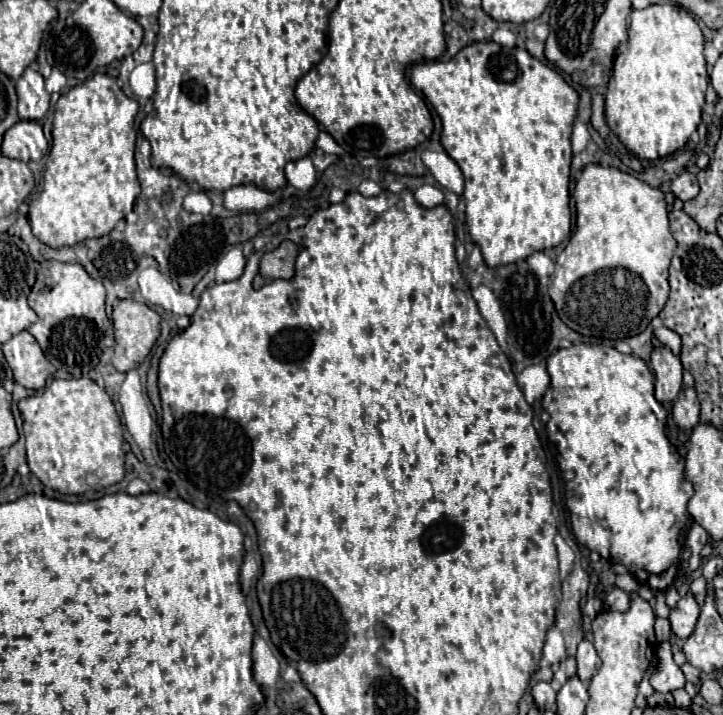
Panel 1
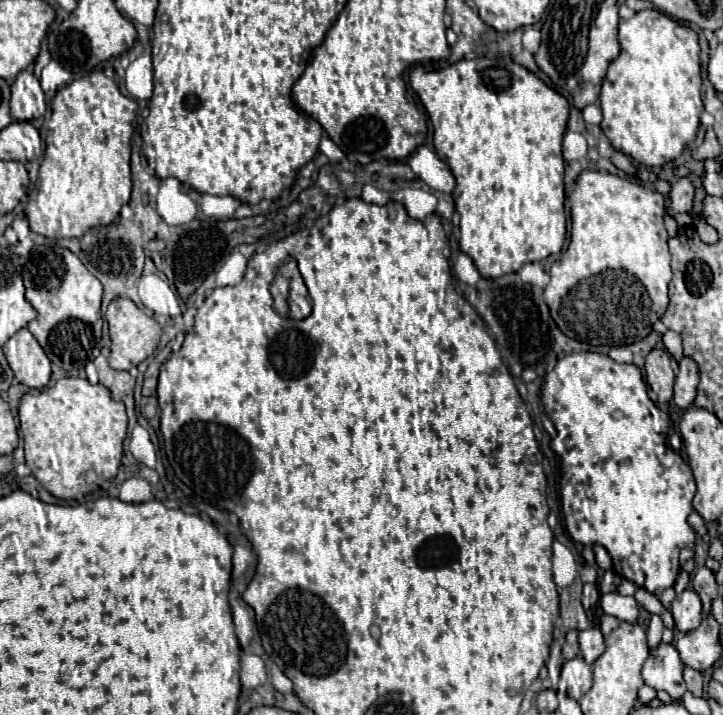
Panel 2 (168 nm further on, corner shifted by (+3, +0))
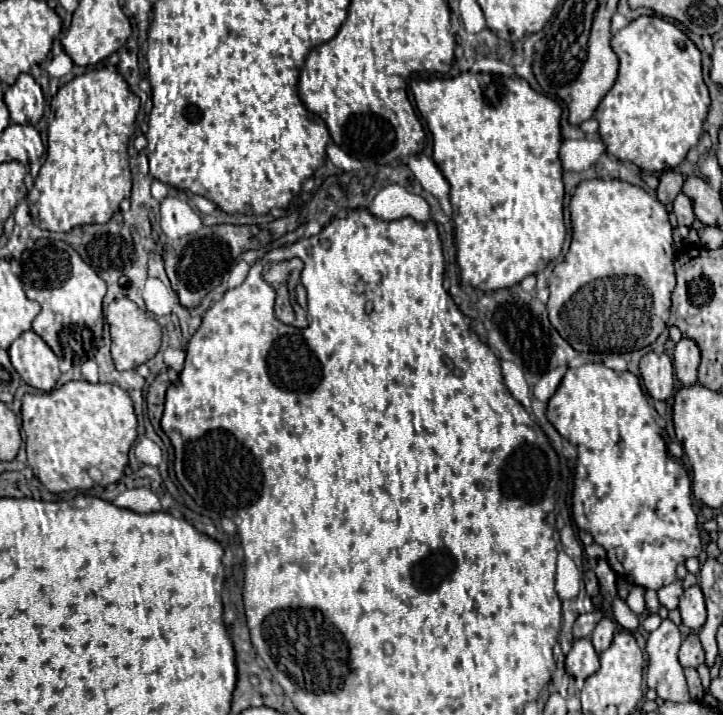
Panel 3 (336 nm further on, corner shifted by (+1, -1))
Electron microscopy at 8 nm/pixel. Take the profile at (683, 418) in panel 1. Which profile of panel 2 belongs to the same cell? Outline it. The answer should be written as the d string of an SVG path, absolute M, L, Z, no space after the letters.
M681 357L679 373L675 377L675 395L673 401L679 409L687 409L695 401L695 391L699 383L699 369L691 357Z

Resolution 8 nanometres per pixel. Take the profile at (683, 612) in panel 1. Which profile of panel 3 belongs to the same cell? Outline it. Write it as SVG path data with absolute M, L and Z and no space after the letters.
M697 584L687 588L685 594L681 596L679 612L681 612L683 624L687 628L691 628L691 630L699 630L705 624L705 618L707 618L705 600L703 600L703 592L701 592L701 588Z

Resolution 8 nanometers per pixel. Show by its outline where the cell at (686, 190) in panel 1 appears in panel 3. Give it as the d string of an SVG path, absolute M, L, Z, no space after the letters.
M681 192L677 194L675 202L673 202L673 212L677 216L677 222L679 224L685 224L685 226L691 226L693 220L695 220L695 214L693 214L693 204L691 200Z

